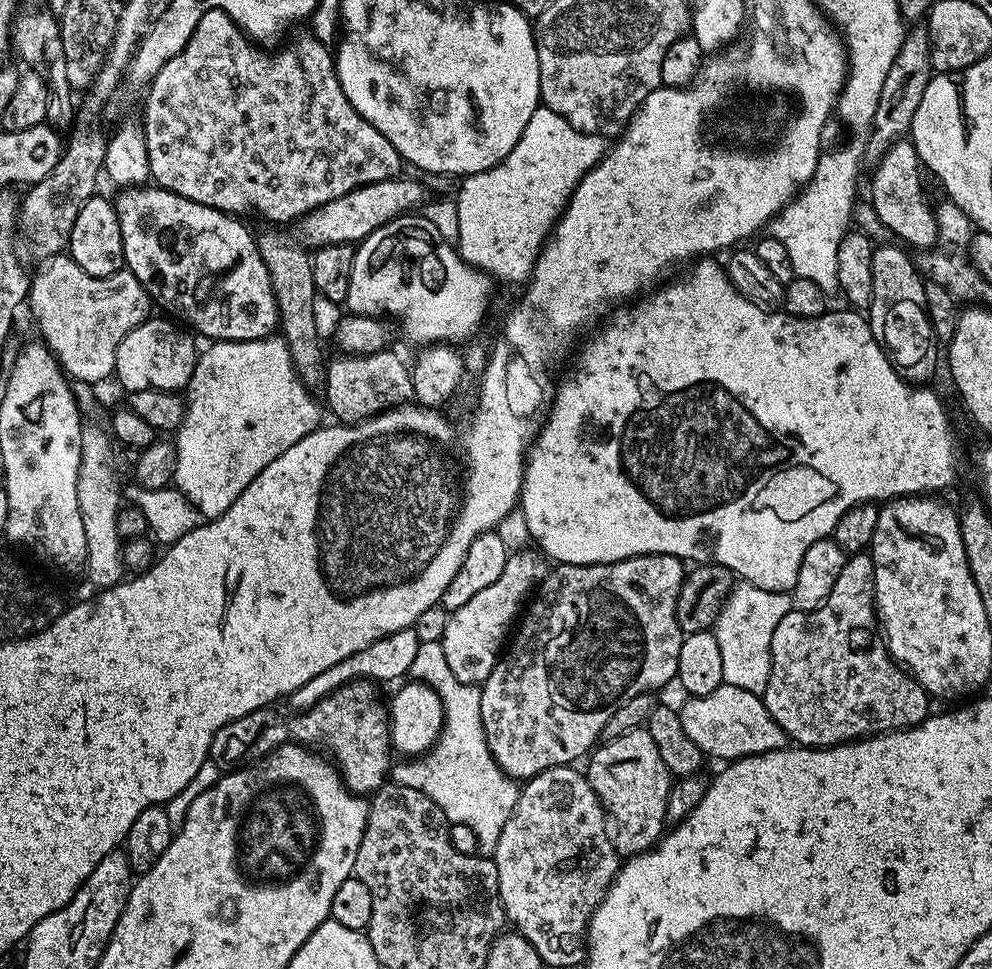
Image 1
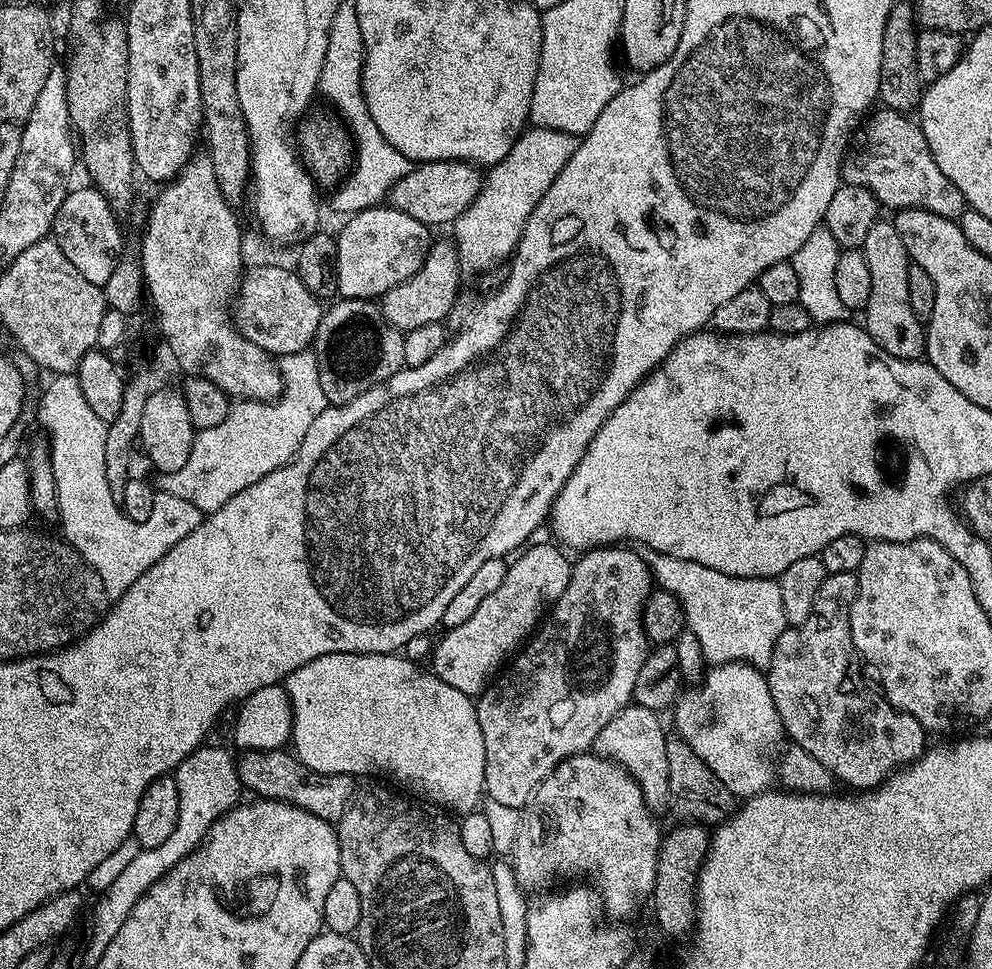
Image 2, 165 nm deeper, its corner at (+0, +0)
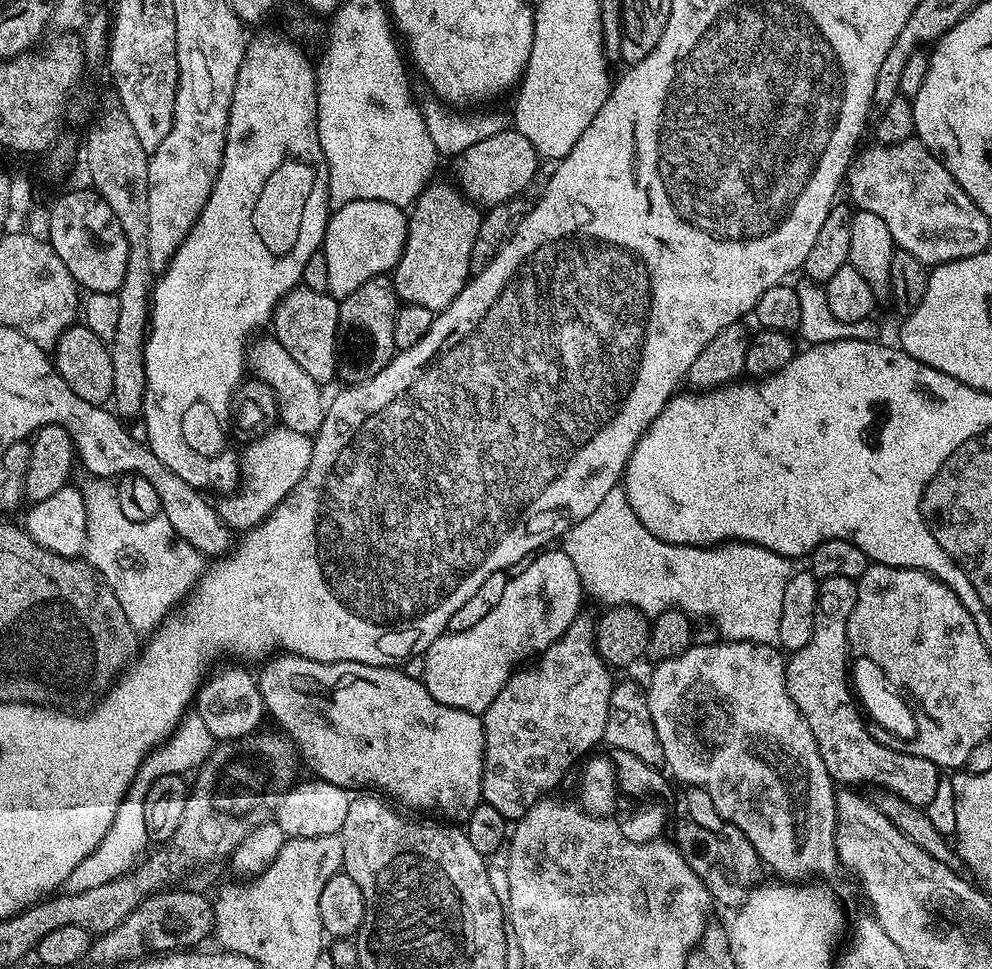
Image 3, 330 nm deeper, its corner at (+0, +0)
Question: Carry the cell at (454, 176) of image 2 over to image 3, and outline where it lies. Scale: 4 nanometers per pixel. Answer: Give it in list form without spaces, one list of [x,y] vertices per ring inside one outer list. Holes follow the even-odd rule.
[[[506,126],[498,134],[490,134],[490,138],[482,138],[482,142],[474,142],[470,150],[455,157],[455,183],[461,192],[477,206],[501,204],[507,200],[517,199],[520,192],[536,176],[536,167],[542,164],[530,139],[517,132],[512,126]]]

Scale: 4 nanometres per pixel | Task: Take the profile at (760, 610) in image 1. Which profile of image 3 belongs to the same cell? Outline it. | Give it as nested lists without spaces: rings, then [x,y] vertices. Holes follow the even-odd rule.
[[[615,486],[598,502],[594,514],[582,518],[562,537],[562,550],[574,562],[585,593],[597,596],[602,605],[628,604],[641,613],[659,614],[669,610],[688,613],[689,617],[709,616],[720,627],[725,641],[749,640],[755,644],[779,645],[780,627],[784,617],[784,595],[794,575],[793,561],[787,556],[766,550],[757,544],[717,542],[711,546],[671,544],[646,530],[632,509],[623,487]]]

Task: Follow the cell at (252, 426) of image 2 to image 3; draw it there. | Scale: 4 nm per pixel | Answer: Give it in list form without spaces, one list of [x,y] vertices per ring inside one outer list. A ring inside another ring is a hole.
[[[283,426],[271,428],[270,431],[251,441],[248,448],[239,457],[241,481],[238,490],[225,495],[218,511],[224,523],[233,530],[257,528],[269,514],[277,508],[294,486],[302,482],[302,474],[310,470],[312,457],[312,436],[298,434],[298,430],[290,430]]]

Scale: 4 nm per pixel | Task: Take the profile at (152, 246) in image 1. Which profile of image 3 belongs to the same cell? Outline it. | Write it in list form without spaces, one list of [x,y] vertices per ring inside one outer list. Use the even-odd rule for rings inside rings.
[[[297,286],[285,294],[270,321],[270,332],[274,339],[282,346],[286,346],[286,354],[290,354],[290,358],[294,358],[294,362],[298,362],[298,366],[302,366],[302,370],[306,370],[306,374],[310,374],[310,378],[314,378],[321,386],[327,385],[327,380],[337,379],[336,331],[339,313],[340,305],[336,297],[329,296],[327,292],[315,292],[309,288]]]

